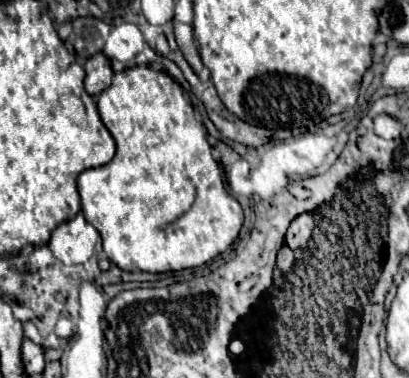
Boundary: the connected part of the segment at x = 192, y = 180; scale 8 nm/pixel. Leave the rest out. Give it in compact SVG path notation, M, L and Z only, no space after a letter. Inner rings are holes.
M137 65L113 75L113 83L97 97L97 109L117 143L117 153L107 165L83 171L77 189L83 215L101 233L109 261L123 271L165 273L199 267L223 253L239 235L243 209L227 193L219 163L211 155L205 127L195 119L179 83L167 73Z

